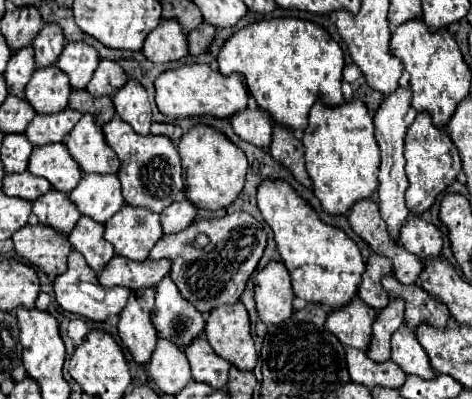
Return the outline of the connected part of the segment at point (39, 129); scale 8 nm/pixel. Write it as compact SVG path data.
M65 109L57 115L35 115L35 119L29 123L25 137L33 145L45 145L55 141L65 141L65 135L75 127L75 123L81 119L79 111Z

